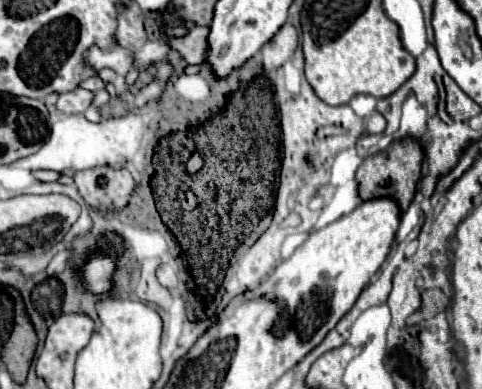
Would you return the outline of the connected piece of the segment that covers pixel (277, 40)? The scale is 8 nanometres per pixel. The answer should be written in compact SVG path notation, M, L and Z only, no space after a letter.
M285 23L279 33L261 49L261 61L265 71L275 71L285 65L285 61L291 59L291 55L297 49L297 31L291 23Z

